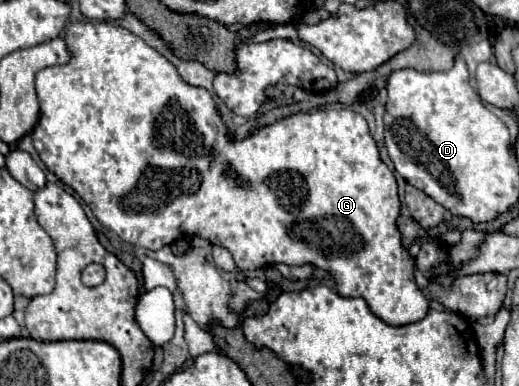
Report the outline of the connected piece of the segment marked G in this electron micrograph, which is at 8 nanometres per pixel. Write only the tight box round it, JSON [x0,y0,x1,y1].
[32,21,428,325]

